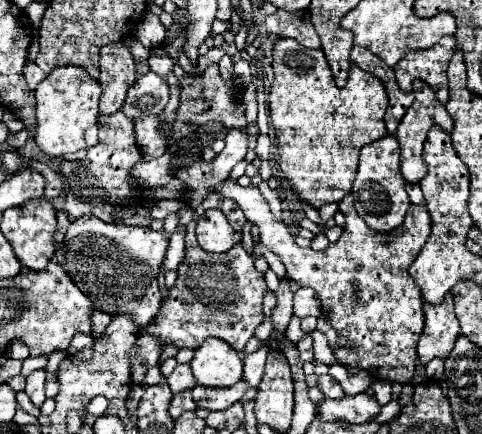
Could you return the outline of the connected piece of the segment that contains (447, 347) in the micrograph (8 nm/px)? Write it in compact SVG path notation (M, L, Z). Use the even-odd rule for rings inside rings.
M448 294L442 304L424 304L424 318L426 326L418 340L418 360L422 366L432 358L446 358L460 336L452 294Z

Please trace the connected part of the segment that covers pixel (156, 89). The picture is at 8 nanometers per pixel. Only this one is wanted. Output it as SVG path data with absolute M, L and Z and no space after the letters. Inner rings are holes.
M148 72L144 76L138 76L136 82L130 86L122 112L130 118L142 114L158 116L166 108L168 98L168 82L162 76Z

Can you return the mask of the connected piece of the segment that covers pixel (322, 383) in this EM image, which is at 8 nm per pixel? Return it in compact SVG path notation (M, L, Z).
M326 374L326 376L320 376L318 388L324 392L326 398L340 398L340 396L346 396L344 390L342 390L342 386L340 386L332 376L328 376L328 374Z

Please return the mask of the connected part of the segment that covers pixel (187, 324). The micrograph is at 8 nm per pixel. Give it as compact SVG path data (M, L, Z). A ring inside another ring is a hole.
M216 192L208 194L204 204L200 204L200 208L194 210L194 218L186 226L186 256L182 262L184 285L176 283L169 289L167 296L169 300L163 301L161 311L154 318L154 322L148 328L142 328L136 340L138 350L132 362L132 380L138 386L146 386L144 376L152 366L156 366L166 344L174 344L176 348L196 350L206 338L216 336L222 338L226 344L230 344L234 350L244 350L246 342L254 336L256 326L264 320L262 298L268 292L268 286L264 282L264 274L254 268L254 256L242 244L236 244L234 250L228 250L226 254L208 254L196 242L194 228L198 222L198 214L213 208L224 210L235 231L242 231L247 221L240 206L234 200L222 198ZM215 305L218 305L218 318L216 318Z

